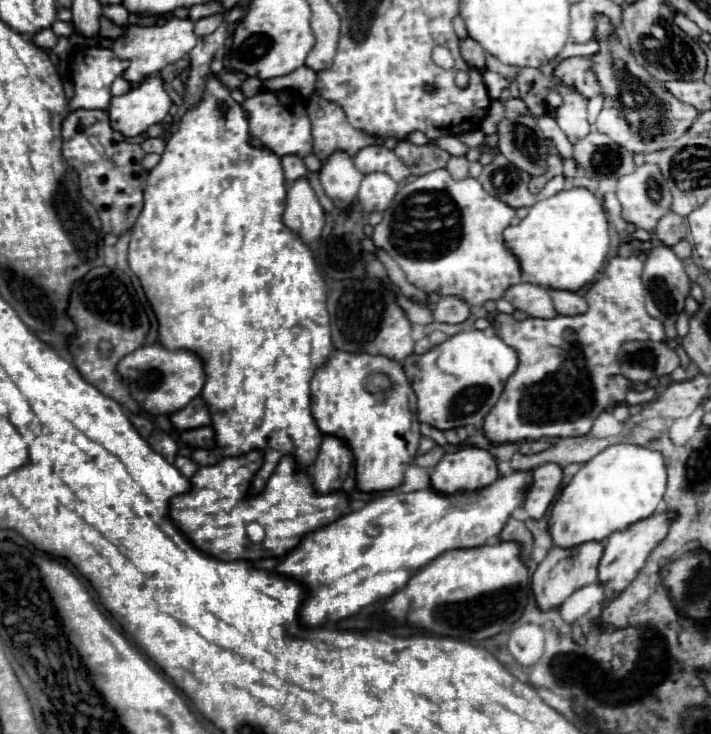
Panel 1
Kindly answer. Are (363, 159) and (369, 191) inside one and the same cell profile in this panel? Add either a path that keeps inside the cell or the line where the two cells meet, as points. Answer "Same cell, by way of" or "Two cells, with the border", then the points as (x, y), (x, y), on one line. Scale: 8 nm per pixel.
Two cells, with the border (364, 174), (374, 172), (386, 173), (393, 181), (401, 185)

